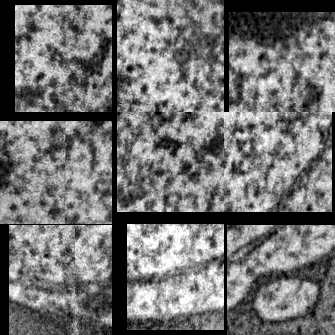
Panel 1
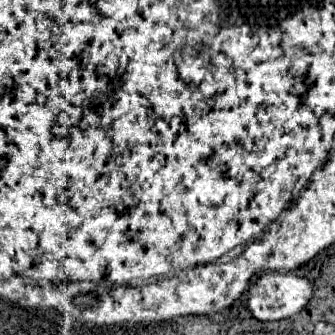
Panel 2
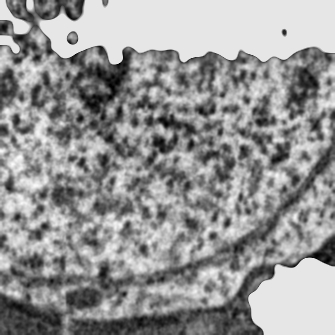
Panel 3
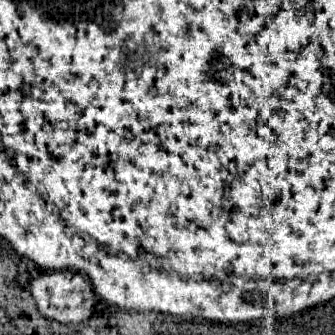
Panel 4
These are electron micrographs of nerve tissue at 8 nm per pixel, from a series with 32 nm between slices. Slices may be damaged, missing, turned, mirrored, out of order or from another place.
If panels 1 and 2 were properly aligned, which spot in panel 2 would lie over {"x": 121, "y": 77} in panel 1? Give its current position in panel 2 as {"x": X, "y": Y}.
{"x": 117, "y": 78}

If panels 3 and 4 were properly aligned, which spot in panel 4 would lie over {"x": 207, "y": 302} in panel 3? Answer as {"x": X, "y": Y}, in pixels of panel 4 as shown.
{"x": 127, "y": 302}

